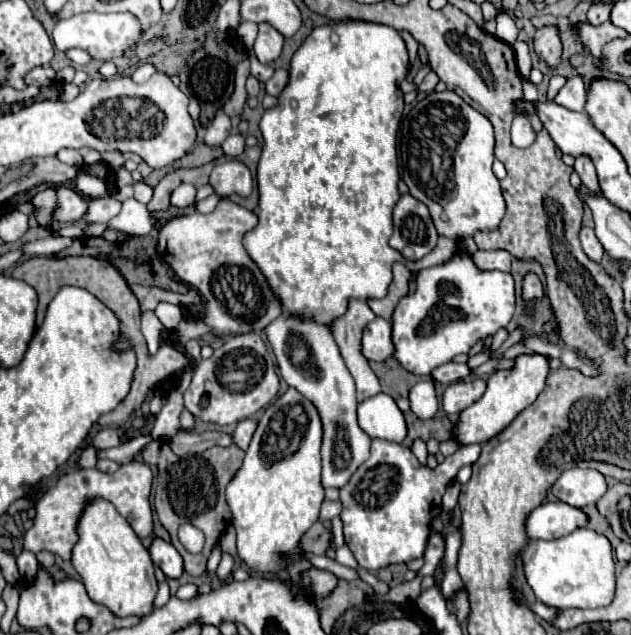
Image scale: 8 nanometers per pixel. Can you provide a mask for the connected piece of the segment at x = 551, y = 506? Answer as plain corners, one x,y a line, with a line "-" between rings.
563,501
541,503
527,517
527,535
531,539
559,539
587,525
587,515

